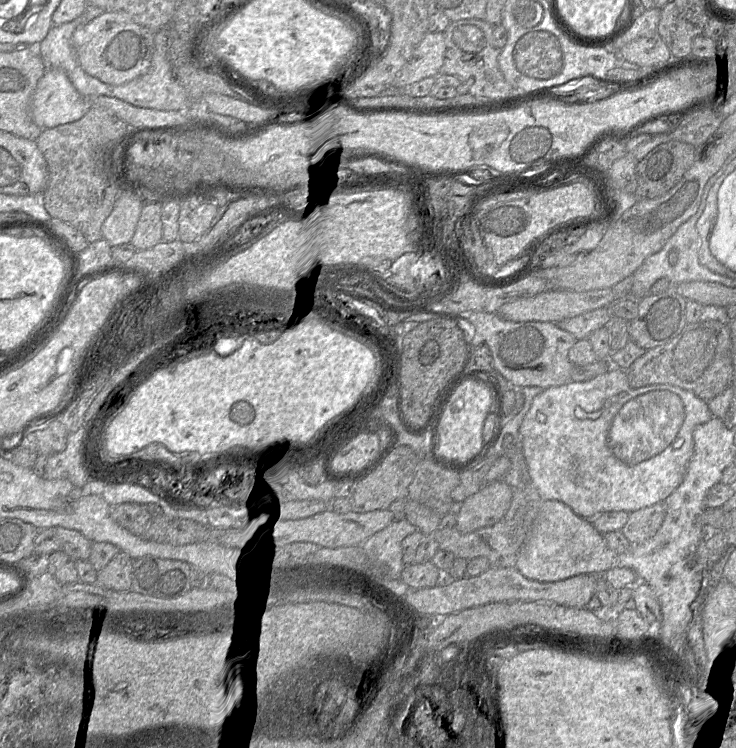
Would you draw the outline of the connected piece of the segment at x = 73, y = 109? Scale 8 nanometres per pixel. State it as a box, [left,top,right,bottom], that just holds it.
[31,68,91,129]

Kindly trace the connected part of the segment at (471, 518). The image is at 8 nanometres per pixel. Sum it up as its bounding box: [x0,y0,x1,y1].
[455,480,512,533]

